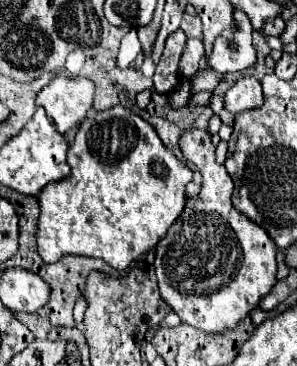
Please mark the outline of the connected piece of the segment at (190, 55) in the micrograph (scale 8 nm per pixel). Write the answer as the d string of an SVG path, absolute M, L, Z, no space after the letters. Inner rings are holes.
M188 39L186 51L184 51L182 59L180 59L180 73L184 77L194 75L202 67L204 59L206 59L206 51L204 51L202 41L200 39Z

